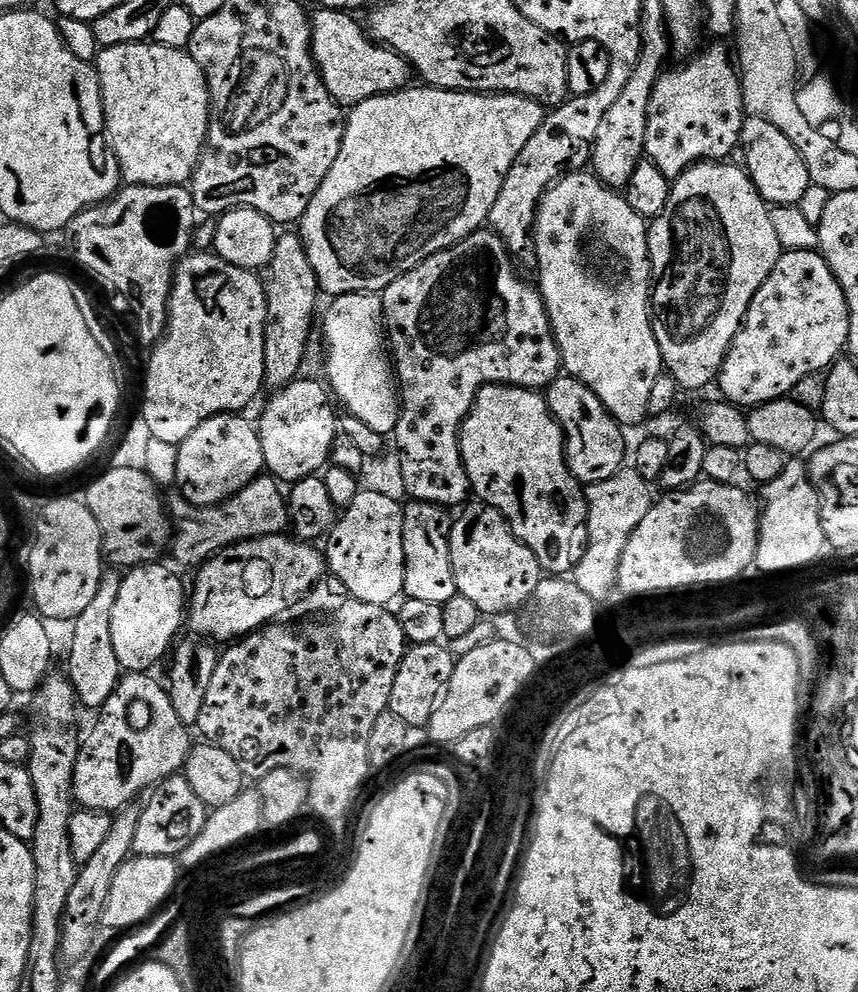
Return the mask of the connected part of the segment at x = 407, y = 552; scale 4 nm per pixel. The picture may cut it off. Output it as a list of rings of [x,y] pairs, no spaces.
[[[412,500],[403,505],[404,525],[402,542],[404,543],[404,591],[409,600],[414,598],[422,602],[434,602],[444,605],[450,598],[458,595],[454,582],[454,566],[450,562],[450,534],[453,517],[448,516],[449,509],[439,504]]]

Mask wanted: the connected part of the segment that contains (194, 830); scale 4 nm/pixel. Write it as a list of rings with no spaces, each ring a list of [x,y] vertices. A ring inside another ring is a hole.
[[[182,774],[170,776],[157,784],[148,798],[148,805],[139,809],[133,853],[138,856],[179,857],[190,846],[190,842],[194,842],[194,838],[202,834],[210,815],[208,805],[202,802],[202,798],[198,798],[198,794],[194,794],[194,786],[190,786],[190,782]]]

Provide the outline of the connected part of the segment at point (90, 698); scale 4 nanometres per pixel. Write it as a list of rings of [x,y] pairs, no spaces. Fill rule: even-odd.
[[[105,571],[104,577],[100,579],[98,594],[94,594],[90,606],[86,606],[86,610],[82,610],[82,614],[71,625],[72,649],[68,652],[67,671],[72,683],[76,685],[83,707],[85,704],[92,710],[99,710],[107,702],[122,679],[118,654],[114,654],[114,638],[110,634],[110,614],[114,614],[114,602],[118,602],[121,579],[119,571]]]

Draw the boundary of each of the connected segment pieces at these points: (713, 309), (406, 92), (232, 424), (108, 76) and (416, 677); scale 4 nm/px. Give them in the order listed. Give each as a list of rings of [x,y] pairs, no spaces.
[[[701,162],[694,167],[688,168],[672,184],[672,193],[666,202],[666,210],[662,210],[660,216],[651,221],[648,229],[648,254],[652,258],[652,275],[658,278],[655,281],[650,297],[650,307],[652,310],[652,329],[654,338],[658,338],[660,353],[664,359],[664,366],[667,375],[673,376],[681,389],[704,388],[708,383],[715,381],[720,374],[720,368],[724,364],[726,354],[738,334],[738,330],[744,324],[746,314],[750,310],[750,302],[754,294],[770,278],[774,266],[780,261],[782,249],[778,242],[778,233],[774,230],[774,222],[769,205],[765,204],[760,197],[760,191],[754,186],[752,176],[743,167],[740,168],[733,162]]]
[[[409,86],[401,92],[391,92],[385,96],[375,96],[366,102],[355,105],[347,113],[342,138],[342,150],[338,150],[338,158],[334,158],[334,166],[330,166],[330,174],[318,186],[306,214],[298,221],[298,235],[304,241],[306,254],[310,264],[314,266],[316,280],[320,283],[321,293],[329,297],[345,296],[355,292],[380,294],[402,274],[429,260],[447,248],[453,248],[458,242],[465,240],[470,234],[481,231],[488,223],[488,215],[498,202],[498,194],[504,185],[504,175],[514,166],[518,154],[522,154],[522,146],[534,138],[538,126],[542,126],[546,115],[545,105],[531,100],[529,96],[513,96],[511,94],[485,94],[482,92],[448,92],[444,88],[431,86]]]
[[[223,412],[221,416],[210,418],[190,434],[190,438],[178,445],[178,474],[176,475],[175,487],[185,501],[197,506],[221,504],[223,500],[229,500],[235,492],[241,492],[244,487],[256,479],[265,471],[264,455],[262,454],[262,442],[255,423],[247,420],[247,415],[235,412]]]
[[[155,42],[119,44],[104,48],[94,61],[104,94],[104,131],[116,161],[120,163],[123,183],[145,188],[184,186],[191,181],[208,143],[208,80],[202,66],[187,50],[167,48]]]
[[[443,643],[411,645],[398,666],[398,678],[394,678],[394,690],[390,690],[388,711],[408,724],[409,729],[423,729],[434,718],[434,710],[442,706],[446,690],[450,690],[456,661],[457,657]]]

